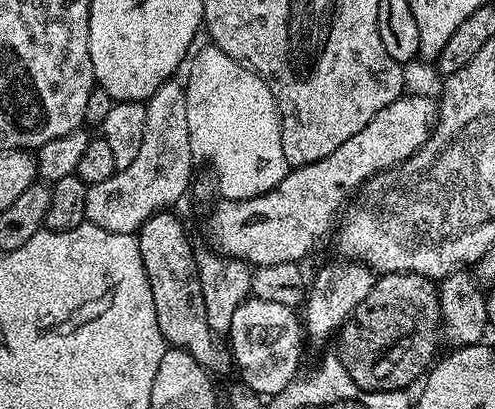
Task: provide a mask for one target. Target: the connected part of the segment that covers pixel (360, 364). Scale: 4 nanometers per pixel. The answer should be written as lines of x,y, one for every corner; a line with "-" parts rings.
384,274
375,281
372,292
356,304
352,316
336,335
336,353
344,368
348,368
348,376
356,380
361,390
406,390
429,371
439,353
438,342
440,344
443,337
438,289
435,279
419,274

